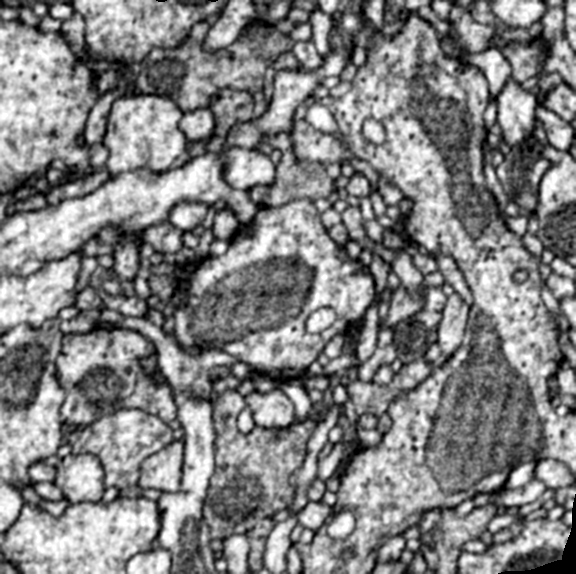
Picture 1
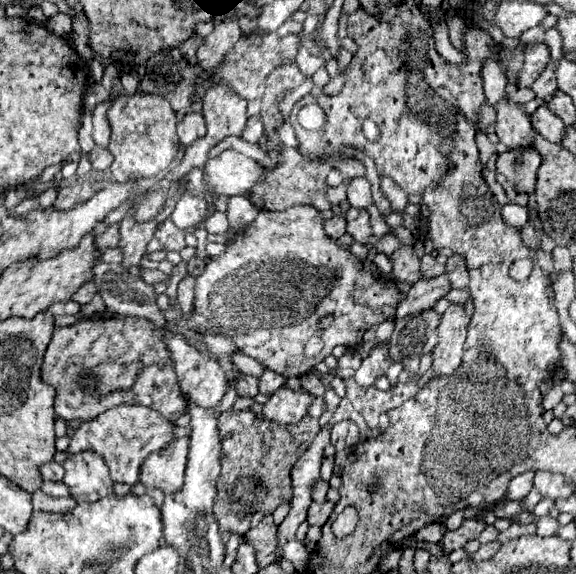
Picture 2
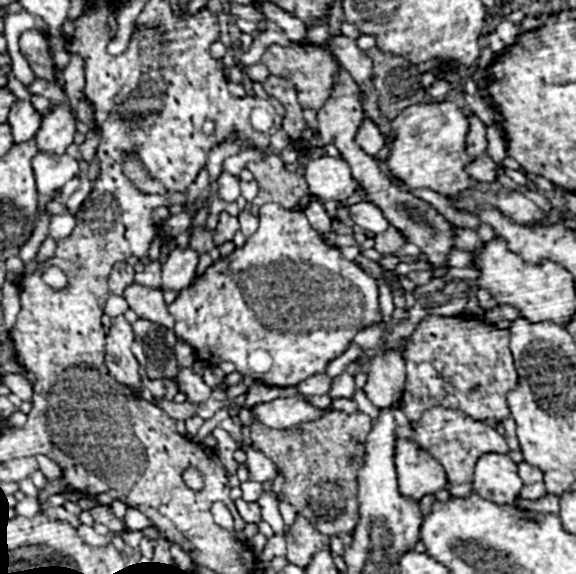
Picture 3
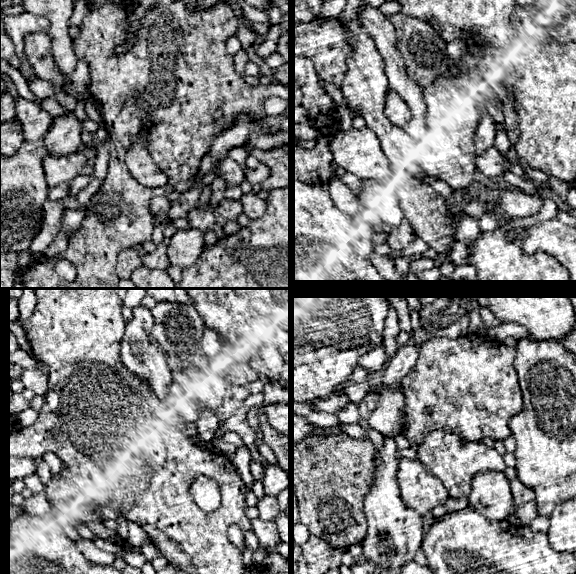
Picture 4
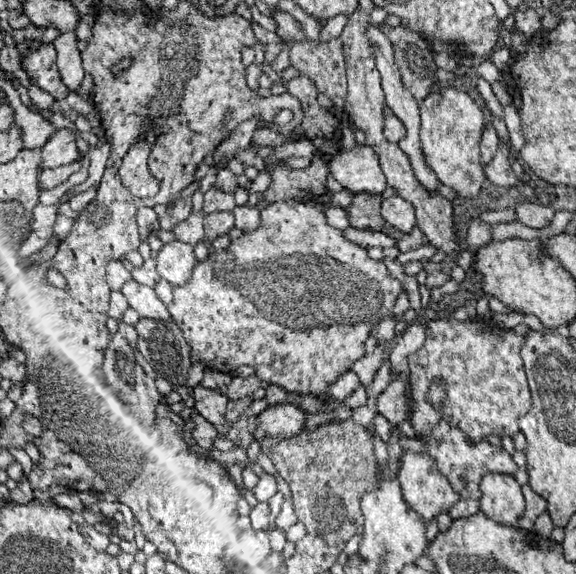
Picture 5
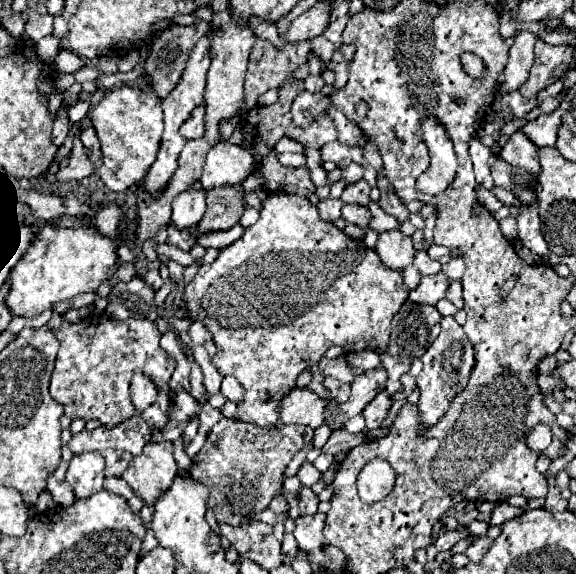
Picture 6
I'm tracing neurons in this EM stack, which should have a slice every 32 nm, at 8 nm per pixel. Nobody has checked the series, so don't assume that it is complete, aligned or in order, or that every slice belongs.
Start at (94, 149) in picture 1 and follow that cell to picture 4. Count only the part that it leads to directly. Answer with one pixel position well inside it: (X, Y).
(491, 164)

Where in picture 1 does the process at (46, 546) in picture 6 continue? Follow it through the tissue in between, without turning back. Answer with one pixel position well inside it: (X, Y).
(88, 546)

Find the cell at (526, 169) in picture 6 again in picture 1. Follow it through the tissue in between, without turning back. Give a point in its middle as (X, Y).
(516, 106)

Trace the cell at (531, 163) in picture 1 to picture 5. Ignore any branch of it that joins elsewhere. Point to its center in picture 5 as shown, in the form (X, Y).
(48, 179)

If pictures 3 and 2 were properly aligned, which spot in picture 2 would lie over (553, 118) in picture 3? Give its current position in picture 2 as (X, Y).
(24, 111)

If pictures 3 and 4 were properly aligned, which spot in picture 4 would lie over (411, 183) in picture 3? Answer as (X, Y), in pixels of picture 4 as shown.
(422, 168)

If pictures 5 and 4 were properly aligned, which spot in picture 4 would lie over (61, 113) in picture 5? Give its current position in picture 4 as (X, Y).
(59, 103)

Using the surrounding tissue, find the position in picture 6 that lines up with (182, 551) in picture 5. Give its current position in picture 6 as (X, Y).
(383, 554)

